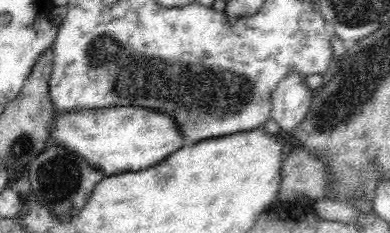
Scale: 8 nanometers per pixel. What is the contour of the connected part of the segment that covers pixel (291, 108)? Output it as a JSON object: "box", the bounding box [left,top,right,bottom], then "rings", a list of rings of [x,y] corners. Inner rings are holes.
{"box":[270,74,312,136],"rings":[[[301,74],[284,77],[272,93],[270,117],[279,126],[281,136],[293,136],[309,109],[312,90],[305,78]]]}

